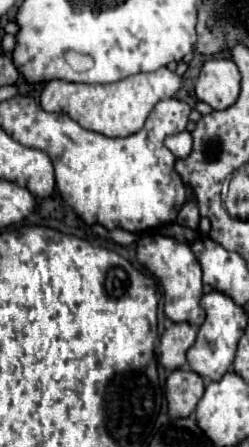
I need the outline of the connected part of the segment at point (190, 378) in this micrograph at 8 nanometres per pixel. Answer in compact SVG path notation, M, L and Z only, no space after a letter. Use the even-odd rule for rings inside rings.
M176 369L166 379L166 401L170 417L188 417L204 393L204 379L190 369Z

